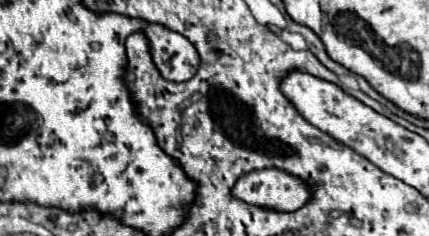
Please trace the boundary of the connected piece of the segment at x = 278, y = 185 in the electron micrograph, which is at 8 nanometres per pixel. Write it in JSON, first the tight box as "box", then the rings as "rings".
{"box":[233,167,313,213],"rings":[[[271,167],[243,175],[235,183],[233,195],[255,207],[293,213],[311,201],[313,191],[301,177]]]}

